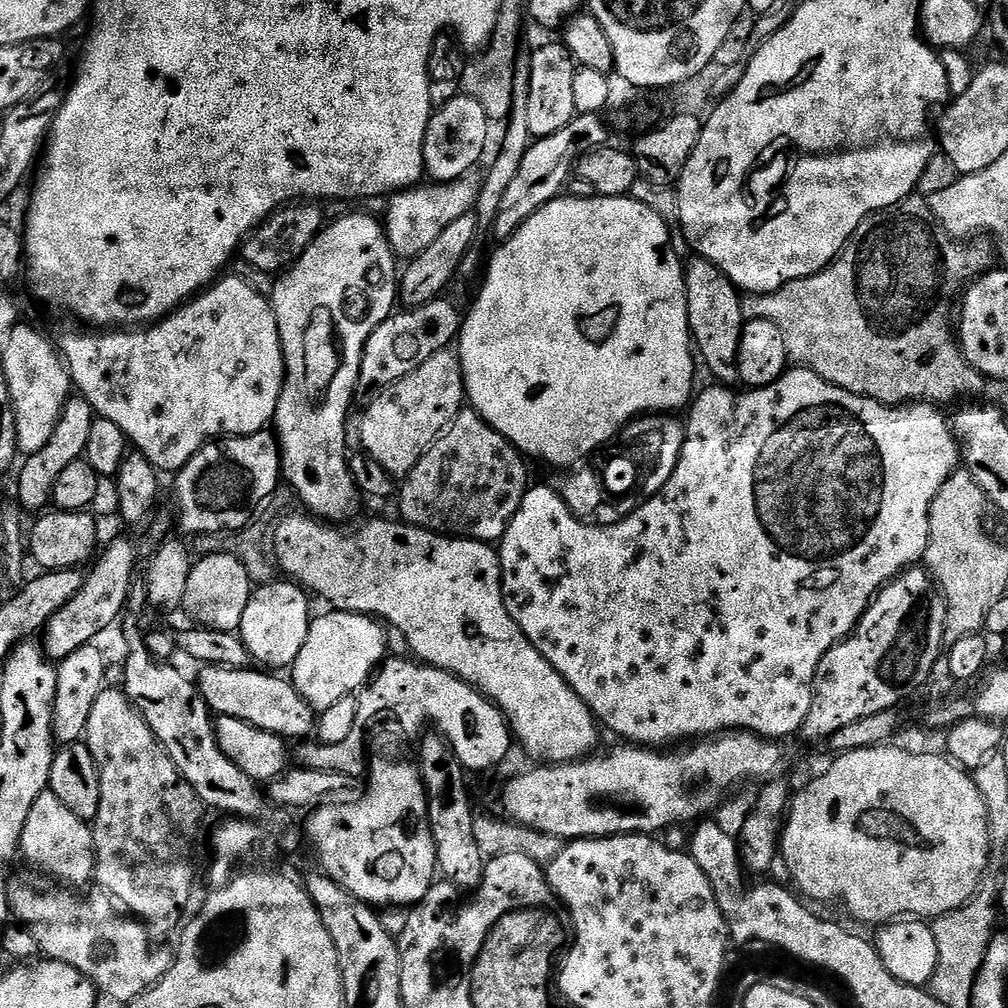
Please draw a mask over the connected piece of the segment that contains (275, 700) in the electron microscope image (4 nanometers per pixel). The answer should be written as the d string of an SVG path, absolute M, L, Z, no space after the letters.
M209 664L201 667L198 687L202 698L216 716L238 718L242 722L250 722L250 726L258 726L258 730L270 730L285 738L308 738L313 735L318 723L317 713L298 694L291 679L280 674L269 674L255 667L223 668Z

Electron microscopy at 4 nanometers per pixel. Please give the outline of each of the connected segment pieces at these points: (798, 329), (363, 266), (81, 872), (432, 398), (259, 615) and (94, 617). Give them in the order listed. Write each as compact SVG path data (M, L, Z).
M900 210L875 212L873 216L867 216L854 230L854 234L848 239L848 244L843 252L836 257L833 264L823 268L818 274L807 276L801 280L795 280L789 284L781 284L775 290L777 292L768 292L765 296L743 297L744 301L744 319L769 319L774 322L778 329L785 335L786 350L788 351L789 361L793 365L809 368L814 374L818 374L826 382L838 386L855 396L865 396L871 400L876 400L879 404L889 406L903 406L913 402L931 402L937 406L945 406L951 400L960 400L963 396L976 396L986 385L986 377L970 362L966 362L964 352L959 343L954 339L954 305L961 295L962 289L971 284L973 280L984 275L993 267L992 252L980 242L947 242L939 248L936 244L928 244L928 228L924 224L904 224L904 216Z
M344 216L321 228L295 264L270 291L270 303L284 351L284 389L276 407L274 435L280 441L283 479L300 495L307 511L325 522L344 522L360 508L362 493L348 469L348 411L354 408L362 354L372 331L398 304L398 257L388 245L383 223L372 216Z
M55 791L44 792L34 802L30 810L30 818L26 818L26 830L22 830L22 842L20 843L20 856L28 859L32 868L37 868L44 876L57 880L57 885L67 886L72 890L80 890L83 884L92 884L96 875L96 843L92 837L92 829L89 821L78 818L74 810L70 810L67 799L63 795L55 796Z
M445 350L422 362L414 374L394 382L363 409L359 447L370 453L391 476L403 478L418 466L433 442L448 431L466 404L464 371L455 351Z
M295 582L276 583L259 585L253 591L246 606L246 614L242 614L238 635L257 665L268 670L288 670L298 654L302 654L302 646L308 637L308 626L314 616L308 613L310 596L301 585Z
M126 538L114 539L110 546L99 555L95 568L87 573L82 590L74 594L54 618L42 630L42 647L49 660L65 660L74 650L93 643L128 608L128 597L134 591L132 572L138 560L138 550Z

